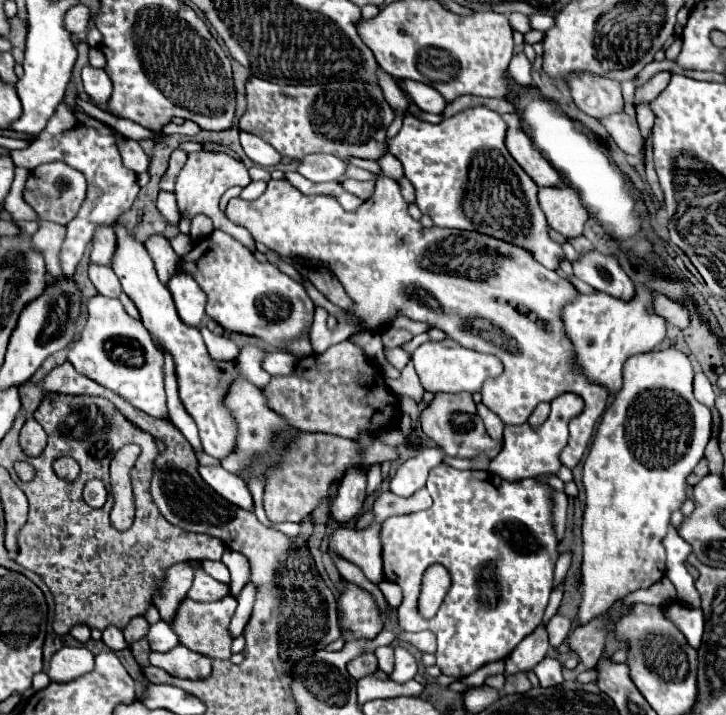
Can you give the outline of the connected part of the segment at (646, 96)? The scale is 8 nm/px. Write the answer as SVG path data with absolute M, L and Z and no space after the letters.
M662 71L662 73L656 73L644 87L636 89L636 99L634 103L642 103L642 101L654 101L654 97L668 85L672 73L670 71Z

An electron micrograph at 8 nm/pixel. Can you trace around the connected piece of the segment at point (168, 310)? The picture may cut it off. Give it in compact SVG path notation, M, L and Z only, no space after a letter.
M114 227L114 231L118 235L118 251L116 251L116 257L112 259L112 269L118 275L124 293L134 301L148 333L154 335L158 339L158 343L162 345L162 349L172 355L174 367L176 367L180 401L184 403L186 411L192 415L192 419L198 425L204 451L216 459L226 459L228 453L236 451L236 447L238 447L238 425L236 425L236 419L232 417L230 409L226 409L224 399L228 395L230 385L240 377L248 379L256 387L268 385L268 379L272 379L272 377L262 367L266 351L256 345L244 345L240 355L232 361L212 359L202 341L200 331L196 327L188 327L180 321L174 301L172 301L172 295L170 295L168 287L160 283L154 263L148 257L144 245L134 241L122 227Z

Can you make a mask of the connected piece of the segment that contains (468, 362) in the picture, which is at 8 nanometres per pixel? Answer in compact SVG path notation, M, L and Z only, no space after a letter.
M448 337L444 341L426 341L426 343L422 343L412 353L412 359L414 359L414 365L416 365L416 373L420 375L422 387L426 391L446 391L446 393L468 391L468 393L478 393L488 377L498 377L504 371L498 357L466 349L466 347L462 347L460 343L456 343Z

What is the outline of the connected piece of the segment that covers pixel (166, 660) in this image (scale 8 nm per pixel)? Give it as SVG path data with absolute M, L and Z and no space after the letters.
M178 645L174 649L170 649L168 653L150 653L150 663L154 667L160 667L164 671L168 671L174 677L180 679L206 679L212 673L212 659L200 653L194 653L190 649L186 649L184 645Z

